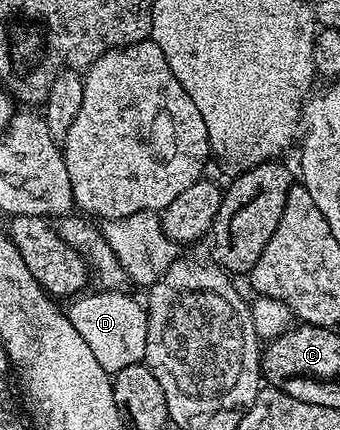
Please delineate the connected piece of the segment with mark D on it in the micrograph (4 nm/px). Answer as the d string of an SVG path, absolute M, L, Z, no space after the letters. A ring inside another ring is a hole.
M99 290L84 293L76 297L66 307L67 318L77 328L81 340L89 344L93 356L97 356L97 364L105 368L110 375L115 375L121 368L138 366L145 356L145 340L147 339L147 312L142 301L130 298L123 290Z

